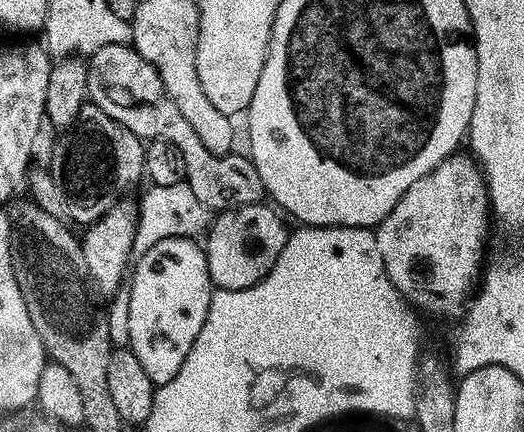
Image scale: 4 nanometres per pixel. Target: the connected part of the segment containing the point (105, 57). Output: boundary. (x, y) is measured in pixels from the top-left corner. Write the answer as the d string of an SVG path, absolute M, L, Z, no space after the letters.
M105 44L97 53L90 55L89 65L87 67L87 96L90 105L101 108L105 116L109 116L117 124L129 128L129 132L136 134L140 140L150 140L160 138L169 140L169 144L175 145L181 151L181 156L185 156L186 183L189 188L193 188L193 196L205 204L209 212L222 212L224 210L236 210L239 206L258 206L264 201L265 191L261 176L257 176L257 168L252 164L250 157L243 158L238 152L229 154L214 154L201 144L197 132L189 125L189 120L177 112L177 104L165 92L161 84L161 76L140 54L135 51L134 45L128 44Z

